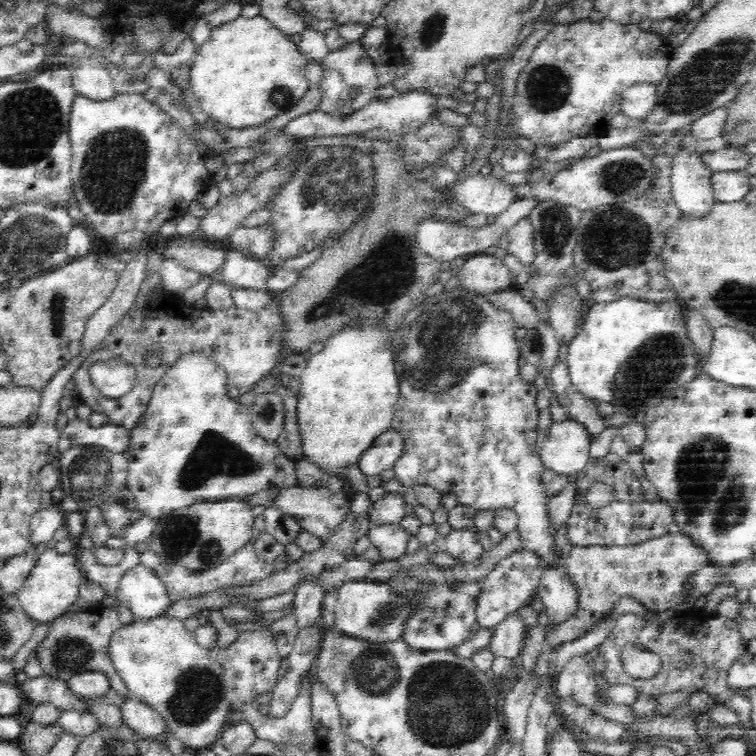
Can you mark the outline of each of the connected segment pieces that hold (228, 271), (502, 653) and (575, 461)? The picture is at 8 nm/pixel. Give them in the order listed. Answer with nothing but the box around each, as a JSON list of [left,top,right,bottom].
[[222,250,273,290],[487,613,524,658],[536,418,590,478]]

